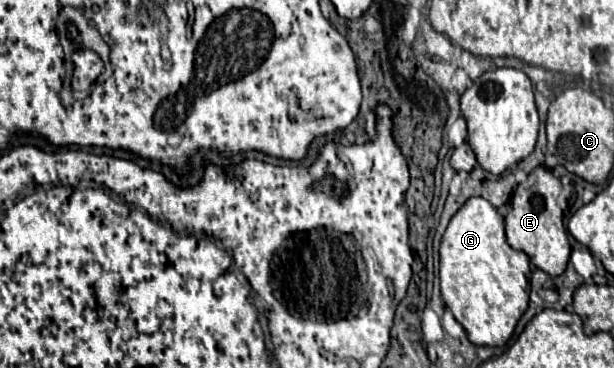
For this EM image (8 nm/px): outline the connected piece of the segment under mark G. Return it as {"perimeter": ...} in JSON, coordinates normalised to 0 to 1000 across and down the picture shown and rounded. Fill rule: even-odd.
{"perimeter":[[[764,535],[728,611],[715,698],[721,818],[761,899],[761,921],[774,938],[822,938],[858,840],[865,726],[852,682],[826,666],[819,587],[787,535]]]}

